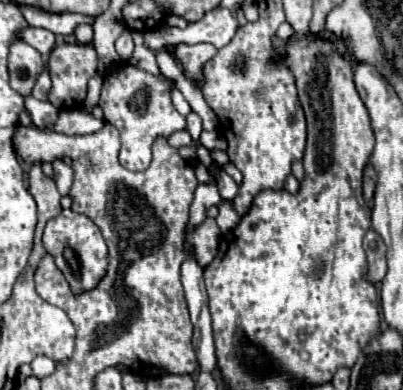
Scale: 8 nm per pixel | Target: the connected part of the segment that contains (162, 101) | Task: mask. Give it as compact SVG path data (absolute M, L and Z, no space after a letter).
M124 66L110 72L102 84L100 108L104 110L106 122L114 124L120 130L122 148L120 148L120 164L128 170L146 170L152 158L152 142L158 136L168 138L172 132L185 129L185 117L176 112L170 92L174 88L174 80L164 76L154 76L146 70Z

